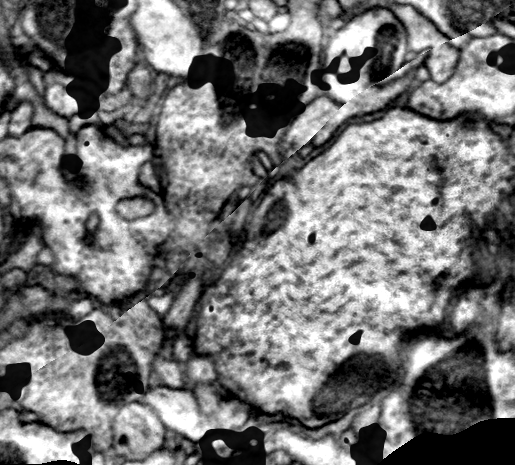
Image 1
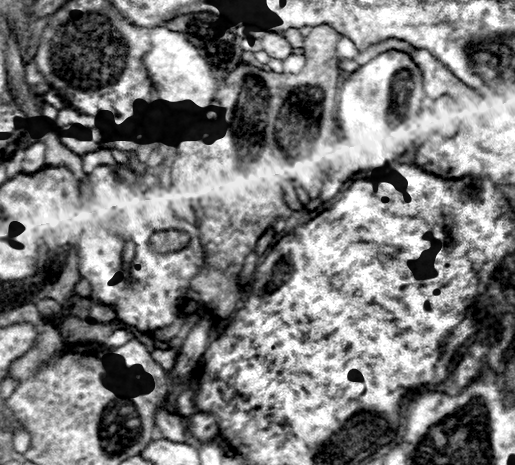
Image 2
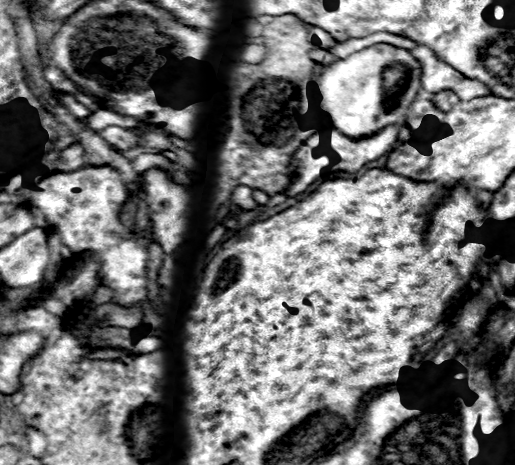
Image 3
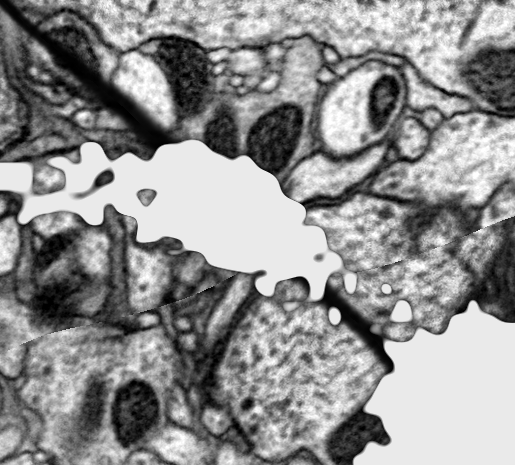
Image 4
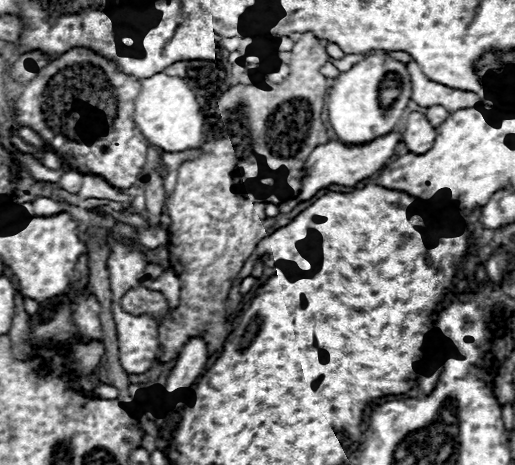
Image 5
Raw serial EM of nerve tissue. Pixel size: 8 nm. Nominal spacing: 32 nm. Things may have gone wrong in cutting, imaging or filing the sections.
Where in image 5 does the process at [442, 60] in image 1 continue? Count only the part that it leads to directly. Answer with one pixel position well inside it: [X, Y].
[418, 135]

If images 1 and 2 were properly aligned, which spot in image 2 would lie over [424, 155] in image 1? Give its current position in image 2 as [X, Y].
[430, 214]

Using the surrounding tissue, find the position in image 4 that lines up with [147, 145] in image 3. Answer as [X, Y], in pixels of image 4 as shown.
[110, 124]

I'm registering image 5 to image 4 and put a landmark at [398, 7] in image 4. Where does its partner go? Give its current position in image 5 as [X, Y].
[398, 4]

